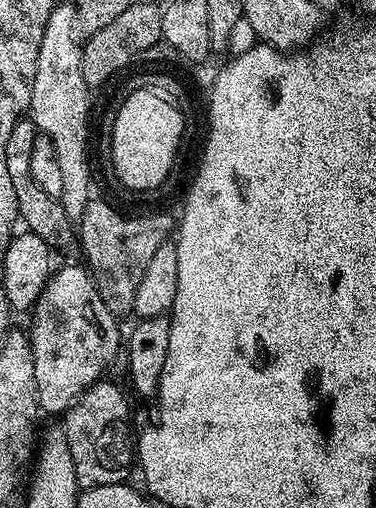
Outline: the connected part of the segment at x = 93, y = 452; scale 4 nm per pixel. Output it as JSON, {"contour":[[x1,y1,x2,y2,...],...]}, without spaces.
{"contour":[[107,381,94,382,61,418,63,431,69,440,69,452,73,452,77,480,83,490,126,483,130,479,127,478,131,474,130,466,137,458,133,430,131,434,131,406,122,388]]}

